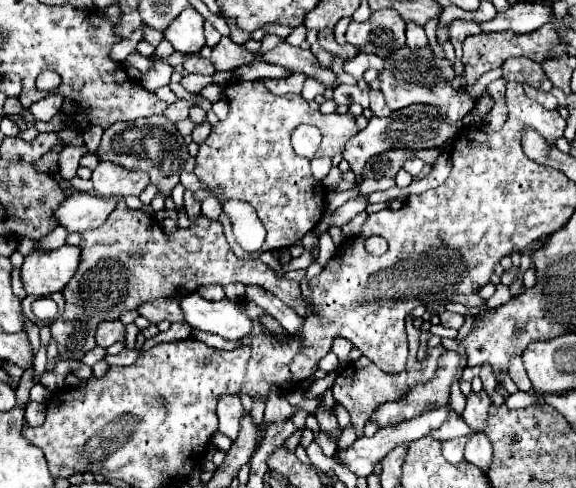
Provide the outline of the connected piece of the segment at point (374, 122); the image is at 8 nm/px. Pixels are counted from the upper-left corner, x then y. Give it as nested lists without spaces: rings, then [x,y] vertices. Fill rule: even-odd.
[[[410,105],[404,109],[398,109],[394,113],[390,113],[388,117],[380,119],[380,117],[372,117],[368,121],[368,127],[362,129],[358,135],[354,135],[354,139],[350,139],[350,143],[346,143],[344,149],[344,159],[350,163],[350,169],[356,175],[356,181],[362,181],[362,173],[366,161],[372,155],[378,155],[386,149],[410,149],[410,151],[418,151],[418,149],[430,149],[430,147],[442,147],[450,137],[456,135],[456,129],[452,125],[448,125],[442,117],[442,111],[438,105]]]

